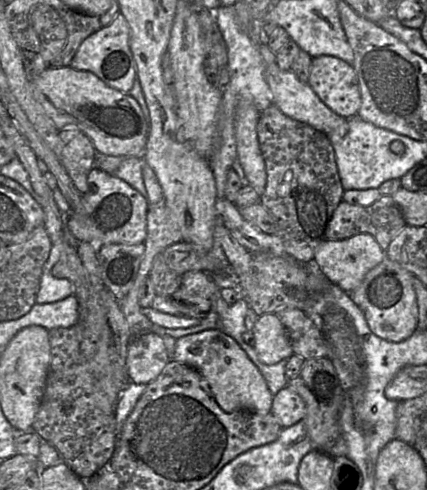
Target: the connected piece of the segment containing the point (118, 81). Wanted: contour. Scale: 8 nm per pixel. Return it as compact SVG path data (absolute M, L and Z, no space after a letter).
M121 14L105 27L87 37L79 46L70 66L76 70L89 71L107 86L128 93L136 79L136 64L129 45L129 26Z

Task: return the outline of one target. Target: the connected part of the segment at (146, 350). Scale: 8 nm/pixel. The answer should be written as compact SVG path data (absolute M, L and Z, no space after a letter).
M150 332L131 338L126 355L130 382L148 385L161 374L169 362L164 340L159 335Z

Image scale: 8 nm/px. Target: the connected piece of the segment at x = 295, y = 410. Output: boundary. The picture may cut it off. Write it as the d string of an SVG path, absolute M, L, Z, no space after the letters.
M288 386L273 396L271 414L282 428L288 428L304 419L306 413L303 399Z

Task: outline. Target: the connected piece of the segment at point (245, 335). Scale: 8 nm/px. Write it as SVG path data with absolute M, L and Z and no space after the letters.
M246 299L231 304L225 313L217 313L218 327L208 329L219 329L219 331L231 336L239 344L246 342L248 345L253 346L252 332L247 331L245 326L245 317L249 308Z

